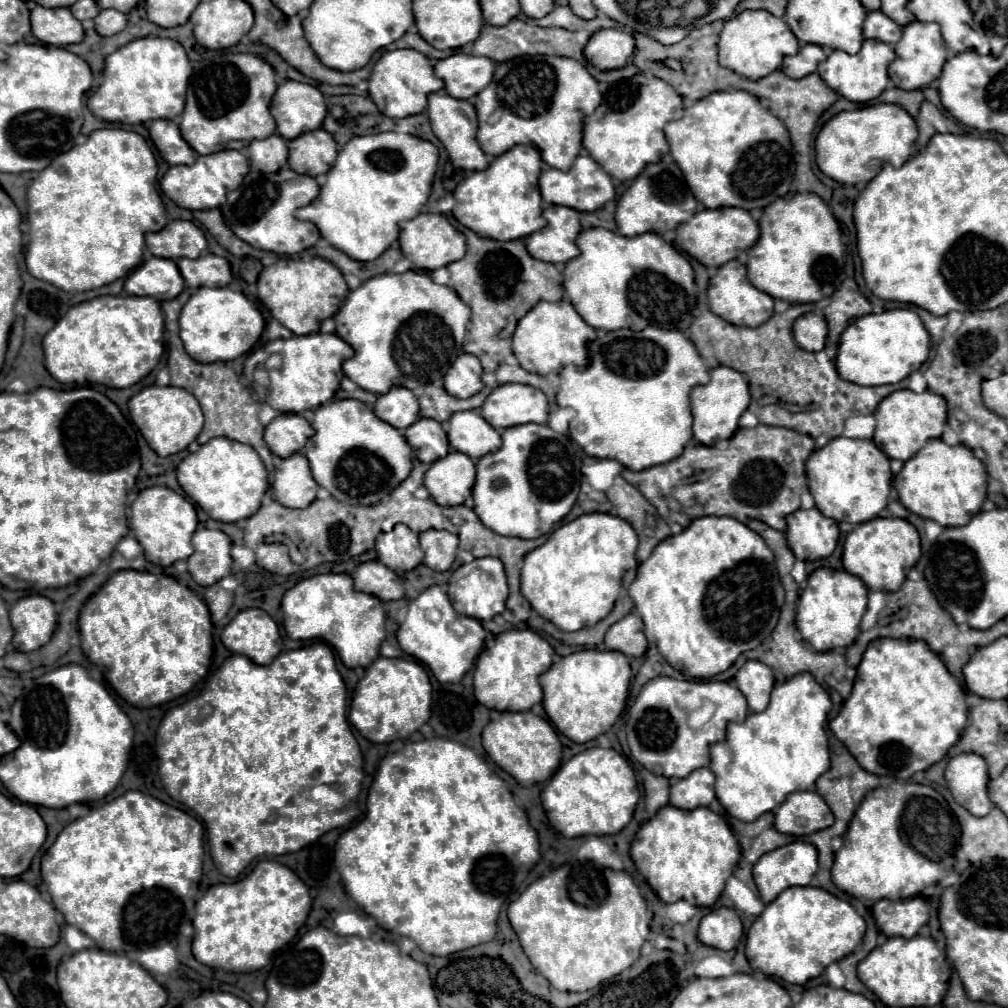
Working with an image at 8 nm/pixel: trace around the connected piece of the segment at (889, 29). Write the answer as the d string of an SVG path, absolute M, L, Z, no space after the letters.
M881 10L869 12L863 22L863 36L873 40L883 40L885 44L897 44L901 36L901 26L895 24L891 18L887 18Z

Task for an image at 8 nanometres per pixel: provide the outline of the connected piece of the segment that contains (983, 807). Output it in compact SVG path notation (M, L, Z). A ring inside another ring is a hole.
M959 754L951 758L945 770L945 782L955 802L967 808L973 816L985 816L993 808L987 794L987 764L981 756Z

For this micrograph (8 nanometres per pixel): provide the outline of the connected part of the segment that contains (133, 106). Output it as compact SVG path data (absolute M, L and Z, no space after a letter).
M135 38L105 60L103 84L89 96L89 110L105 122L143 124L157 118L173 120L183 112L191 62L183 46L169 38Z

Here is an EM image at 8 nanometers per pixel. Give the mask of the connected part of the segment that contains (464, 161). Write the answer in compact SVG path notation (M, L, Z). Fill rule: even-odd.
M433 92L428 96L427 115L435 136L447 148L453 166L463 170L483 170L489 164L489 158L479 148L475 134L477 134L477 114L475 108L467 100L455 100L445 92Z

